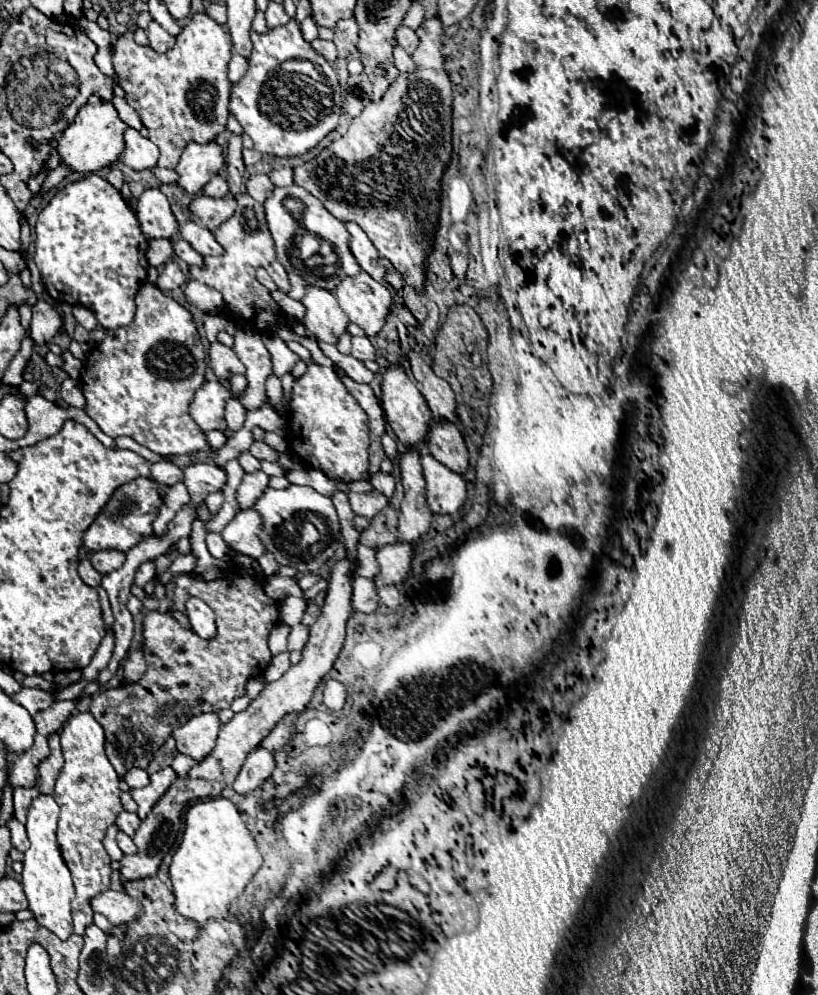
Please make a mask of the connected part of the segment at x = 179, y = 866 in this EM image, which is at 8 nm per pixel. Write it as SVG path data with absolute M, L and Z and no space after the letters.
M224 797L200 801L188 809L182 843L172 857L170 879L176 895L174 905L180 915L198 923L228 919L230 903L240 897L260 867L262 855L234 803Z

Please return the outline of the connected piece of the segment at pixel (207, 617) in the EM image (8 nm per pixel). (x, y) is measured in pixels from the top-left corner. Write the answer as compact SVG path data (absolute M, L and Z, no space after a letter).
M190 597L186 603L186 615L190 619L192 629L202 639L216 637L216 623L214 623L214 611L198 597Z

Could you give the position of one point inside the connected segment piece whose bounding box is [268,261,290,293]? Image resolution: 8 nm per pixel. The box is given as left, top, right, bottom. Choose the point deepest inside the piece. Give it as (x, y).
(276, 271)

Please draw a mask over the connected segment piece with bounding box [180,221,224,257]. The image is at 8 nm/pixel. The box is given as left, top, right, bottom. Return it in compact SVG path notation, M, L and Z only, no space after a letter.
M188 221L182 229L180 229L180 235L200 253L200 255L222 255L224 253L224 249L220 247L220 243L214 239L214 235L206 229L206 227L202 227L202 225L198 225L198 223L194 223L194 221Z

